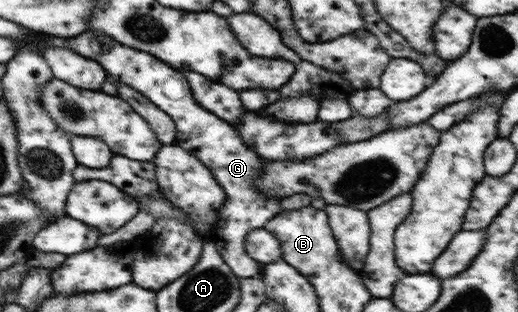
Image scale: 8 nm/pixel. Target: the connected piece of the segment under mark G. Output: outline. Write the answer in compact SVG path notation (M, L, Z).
M87 30L75 38L69 38L65 42L65 46L85 58L97 60L117 82L137 88L137 91L149 97L149 100L152 100L157 108L163 109L172 117L176 126L177 139L175 142L181 148L192 152L202 164L207 165L224 188L225 193L228 194L229 202L224 205L224 208L221 208L221 210L225 210L227 218L220 220L221 224L217 224L215 232L211 234L211 240L217 244L217 248L221 248L221 252L225 252L225 260L229 260L227 264L229 268L233 268L233 274L241 280L255 276L260 277L263 264L251 256L247 256L245 236L251 230L263 228L273 216L277 216L281 212L279 202L282 202L282 198L265 196L257 190L257 180L261 178L261 170L269 162L263 160L255 150L247 148L231 124L227 124L225 120L207 112L193 100L192 88L185 79L185 72L174 69L172 65L168 65L165 61L159 60L147 52L125 48L123 44L115 42L113 36L101 34L101 32L93 34Z

